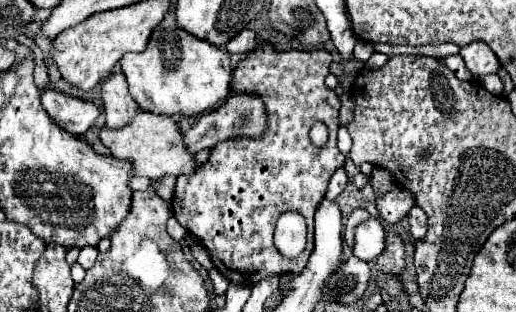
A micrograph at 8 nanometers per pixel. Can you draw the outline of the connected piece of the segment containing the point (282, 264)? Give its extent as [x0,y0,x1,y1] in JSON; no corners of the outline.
[171,43,345,285]

